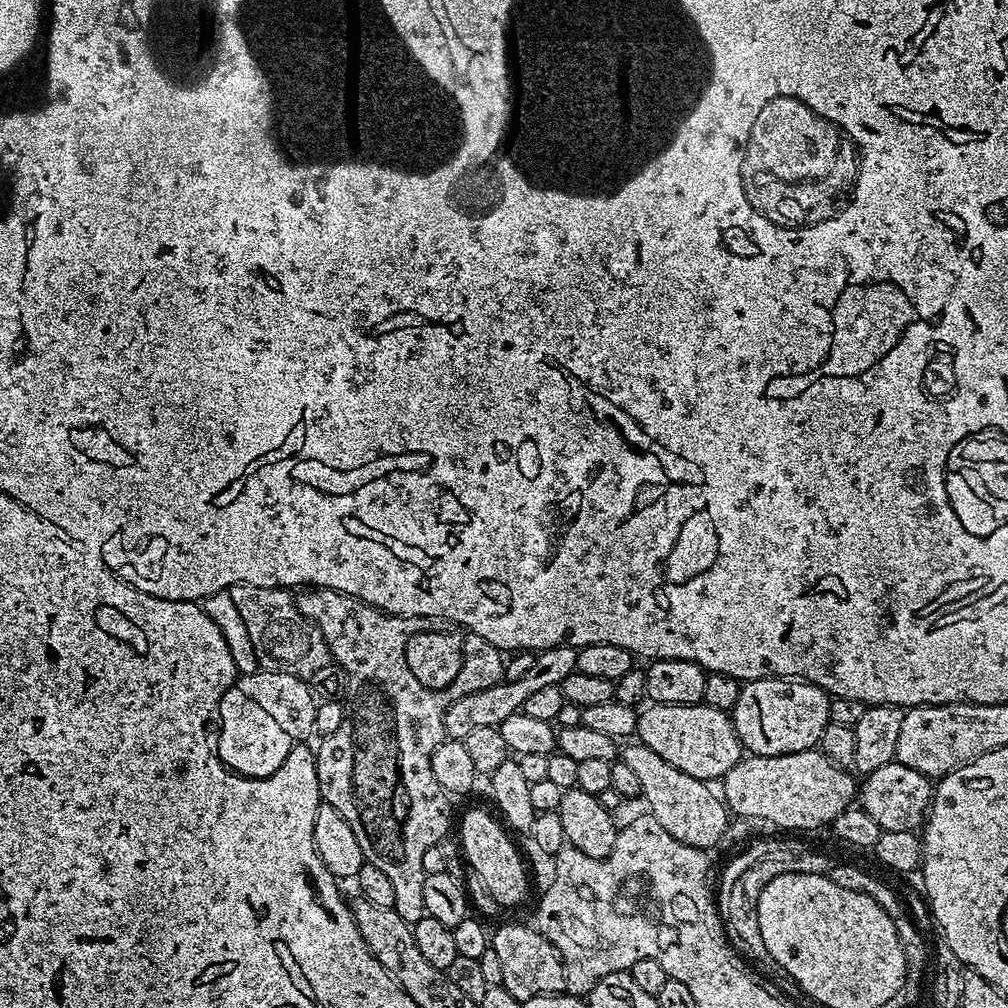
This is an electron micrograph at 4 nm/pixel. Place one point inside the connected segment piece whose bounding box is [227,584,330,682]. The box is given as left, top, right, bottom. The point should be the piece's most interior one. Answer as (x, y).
(284, 641)

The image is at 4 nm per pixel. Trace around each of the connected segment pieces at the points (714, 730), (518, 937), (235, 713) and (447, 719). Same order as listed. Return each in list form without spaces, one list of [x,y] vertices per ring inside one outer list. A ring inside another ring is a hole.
[[[649,703],[647,707],[638,716],[639,743],[654,750],[669,769],[677,768],[696,780],[713,782],[727,776],[740,763],[742,749],[729,713],[714,710],[707,703],[694,706]]]
[[[504,924],[497,932],[493,931],[490,936],[490,948],[498,954],[498,962],[502,962],[502,974],[504,982],[502,987],[510,990],[514,998],[521,1002],[529,1002],[537,997],[551,997],[565,991],[564,963],[555,946],[545,938],[535,927],[527,928],[524,924]]]
[[[238,688],[228,689],[217,704],[217,718],[220,718],[218,746],[216,754],[220,762],[235,775],[248,779],[269,777],[277,772],[278,767],[288,757],[289,747],[286,747],[262,724],[255,705],[240,692]]]
[[[571,646],[547,649],[535,657],[532,669],[523,679],[513,683],[501,682],[478,694],[459,699],[444,715],[445,737],[452,742],[462,742],[475,728],[499,729],[500,724],[506,722],[506,718],[523,709],[530,694],[543,688],[563,685],[564,679],[576,671],[576,653],[577,649]]]

